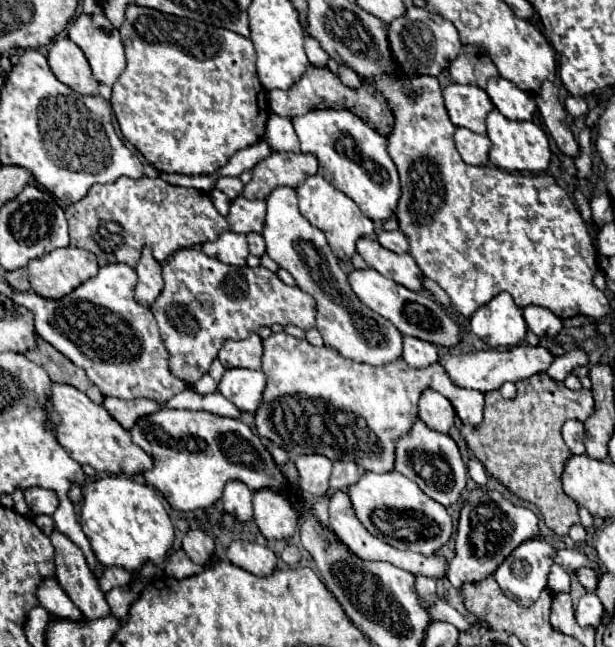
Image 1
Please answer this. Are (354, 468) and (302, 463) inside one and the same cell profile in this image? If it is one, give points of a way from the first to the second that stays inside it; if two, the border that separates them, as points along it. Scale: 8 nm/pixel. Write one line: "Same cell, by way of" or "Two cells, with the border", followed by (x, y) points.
Two cells, with the border (332, 490), (331, 485), (329, 484), (329, 480), (333, 469), (333, 462)

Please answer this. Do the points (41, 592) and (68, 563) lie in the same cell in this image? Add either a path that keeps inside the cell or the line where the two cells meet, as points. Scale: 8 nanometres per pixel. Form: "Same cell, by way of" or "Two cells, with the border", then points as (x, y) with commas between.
Two cells, with the border (55, 576), (60, 582), (62, 589), (72, 600), (72, 603), (76, 605), (85, 618)

